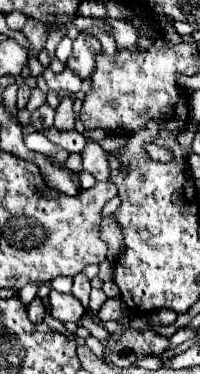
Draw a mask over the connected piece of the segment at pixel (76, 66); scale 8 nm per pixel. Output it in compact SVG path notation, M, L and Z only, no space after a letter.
M82 32L74 40L74 50L72 50L72 56L68 58L66 66L72 72L76 72L80 76L80 80L86 80L94 70L94 60L96 60L100 50L102 50L100 42L94 36L88 36Z

